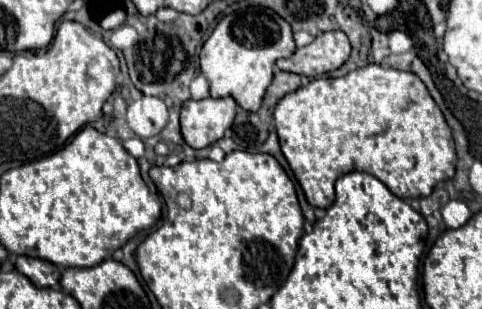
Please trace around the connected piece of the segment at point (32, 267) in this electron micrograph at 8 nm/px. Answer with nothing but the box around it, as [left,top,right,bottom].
[16,256,60,288]

